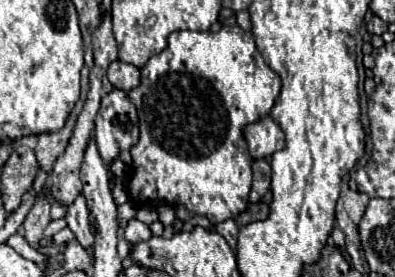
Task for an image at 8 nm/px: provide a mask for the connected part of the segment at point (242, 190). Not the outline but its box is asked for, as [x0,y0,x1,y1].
[126,25,280,225]

